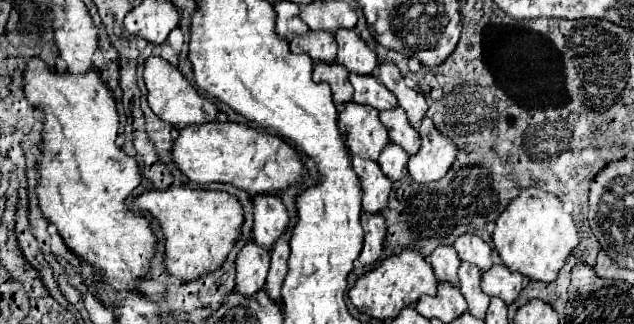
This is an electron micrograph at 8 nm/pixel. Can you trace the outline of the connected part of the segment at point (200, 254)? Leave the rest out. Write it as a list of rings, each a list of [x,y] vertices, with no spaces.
[[[184,186],[166,190],[146,190],[138,198],[134,198],[134,206],[138,210],[148,210],[158,220],[166,238],[166,272],[184,282],[220,268],[234,242],[238,240],[240,226],[244,222],[238,198],[224,190],[198,190]]]

